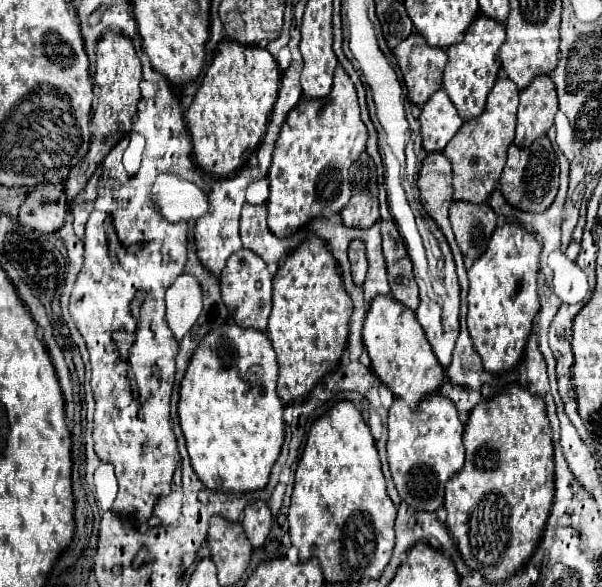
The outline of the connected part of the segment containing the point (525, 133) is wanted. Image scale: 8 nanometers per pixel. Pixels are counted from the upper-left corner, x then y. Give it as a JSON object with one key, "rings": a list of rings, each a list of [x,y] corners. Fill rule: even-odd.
{"rings":[[[538,75],[530,87],[520,93],[514,145],[530,147],[530,143],[546,135],[546,131],[554,125],[556,111],[558,99],[552,79],[548,75]]]}

